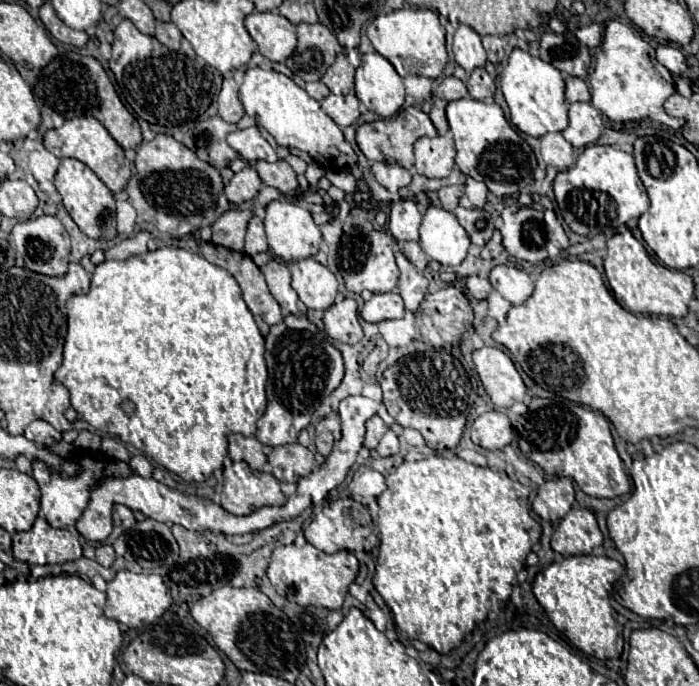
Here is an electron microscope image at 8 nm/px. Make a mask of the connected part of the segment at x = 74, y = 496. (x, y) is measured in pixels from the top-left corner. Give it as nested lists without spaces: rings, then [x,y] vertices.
[[[101,453],[83,457],[83,459],[85,461],[79,461],[79,471],[77,471],[75,477],[61,477],[61,473],[51,469],[47,463],[43,463],[39,459],[33,461],[33,479],[39,483],[39,489],[41,489],[41,511],[43,511],[45,519],[49,521],[51,527],[69,529],[75,535],[79,535],[75,531],[75,523],[79,521],[81,513],[87,509],[89,495],[91,495],[91,489],[95,487],[95,483],[103,481],[105,477],[129,477],[133,473],[127,463],[123,463],[123,461],[109,461]]]

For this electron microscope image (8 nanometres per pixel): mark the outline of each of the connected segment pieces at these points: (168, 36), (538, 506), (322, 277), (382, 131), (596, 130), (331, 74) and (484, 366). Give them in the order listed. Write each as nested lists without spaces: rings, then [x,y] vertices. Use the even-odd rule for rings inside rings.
[[[159,21],[157,27],[155,27],[155,39],[159,43],[163,43],[165,47],[169,47],[171,51],[179,51],[183,35],[181,35],[181,31],[173,23],[161,23]]]
[[[532,461],[531,463],[537,471],[543,474],[545,479],[532,503],[532,511],[543,520],[556,523],[569,513],[569,509],[575,501],[573,480],[569,477],[549,475],[539,465]]]
[[[313,257],[295,261],[289,265],[293,277],[293,289],[297,291],[299,299],[309,309],[329,309],[337,295],[337,279],[335,275]]]
[[[407,107],[391,119],[379,119],[379,121],[359,125],[357,131],[355,131],[355,141],[357,141],[359,149],[363,151],[363,155],[367,157],[367,161],[391,161],[391,163],[395,161],[401,167],[411,169],[413,167],[413,143],[423,135],[435,137],[437,135],[435,125],[431,123],[429,115],[423,113],[421,109]],[[407,123],[413,123],[413,125],[407,125]]]
[[[573,103],[569,107],[569,127],[563,137],[577,149],[597,143],[601,135],[601,113],[591,103]]]
[[[339,53],[335,57],[335,63],[321,77],[321,81],[329,87],[331,93],[347,95],[353,89],[353,77],[355,77],[355,67],[347,61],[343,53]]]
[[[483,347],[473,353],[473,363],[495,407],[507,409],[513,403],[523,401],[527,387],[513,361],[501,349]]]

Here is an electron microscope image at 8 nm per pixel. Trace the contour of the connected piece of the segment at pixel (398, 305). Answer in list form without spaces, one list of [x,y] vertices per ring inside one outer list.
[[[395,291],[373,295],[361,309],[361,317],[369,323],[379,323],[383,319],[401,319],[403,313],[403,299]]]

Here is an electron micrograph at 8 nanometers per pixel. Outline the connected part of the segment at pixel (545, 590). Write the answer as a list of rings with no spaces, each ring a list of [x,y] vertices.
[[[573,555],[539,571],[533,581],[533,593],[571,645],[597,659],[613,659],[622,654],[624,640],[622,626],[617,623],[618,615],[610,603],[610,593],[622,573],[623,567],[615,559]]]

